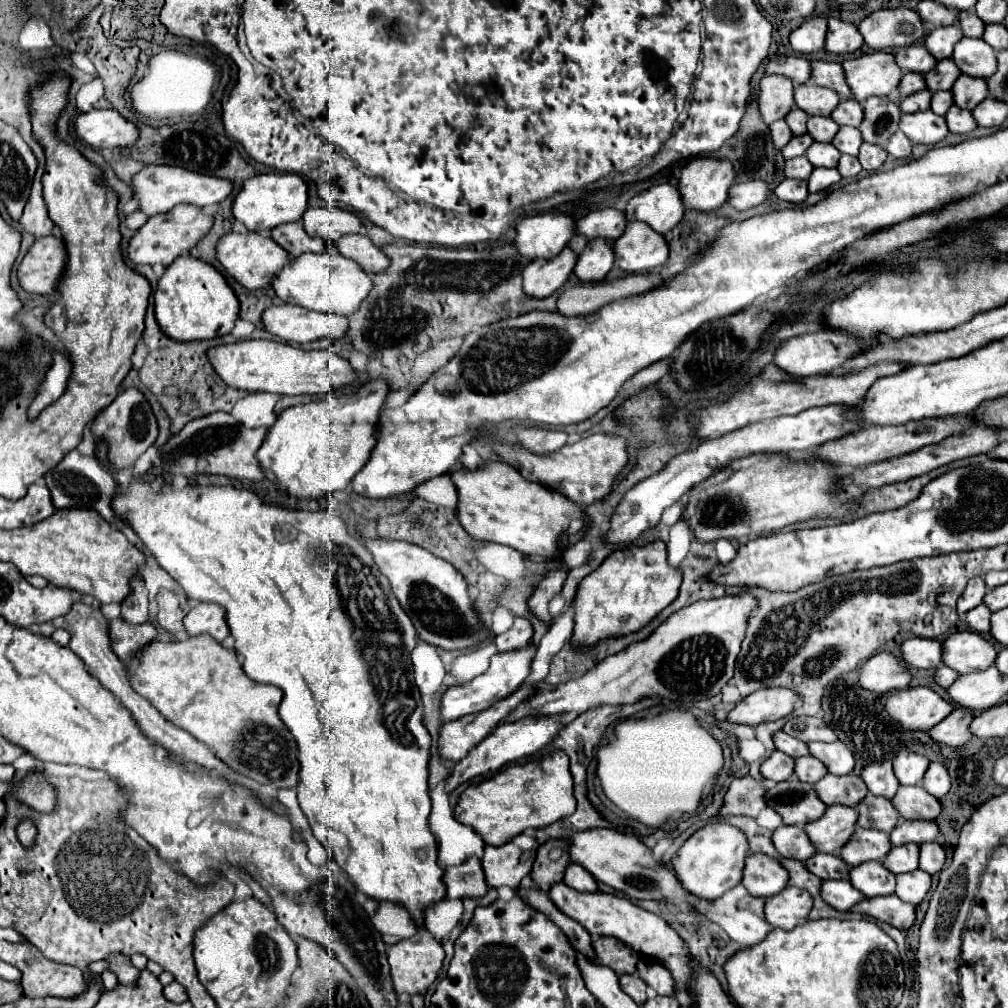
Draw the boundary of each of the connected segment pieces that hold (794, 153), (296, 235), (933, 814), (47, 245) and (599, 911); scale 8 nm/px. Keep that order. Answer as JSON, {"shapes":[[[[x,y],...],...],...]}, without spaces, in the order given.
{"shapes":[[[[798,135],[798,137],[792,137],[788,141],[788,145],[782,149],[782,155],[786,159],[792,159],[792,157],[798,157],[798,155],[804,155],[808,151],[808,147],[812,145],[812,137],[806,135]]],[[[302,221],[278,225],[276,229],[272,229],[272,239],[282,249],[286,249],[292,259],[296,259],[296,257],[300,257],[302,253],[308,253],[308,251],[320,253],[320,251],[326,251],[328,249],[328,243],[324,239],[310,237],[308,233],[304,233]]],[[[922,785],[900,787],[892,799],[902,819],[936,819],[940,815],[940,801],[932,797]]],[[[40,237],[34,241],[30,251],[24,255],[18,267],[18,279],[22,289],[30,293],[52,295],[56,291],[56,283],[66,269],[66,247],[62,237]]],[[[562,881],[552,885],[552,889],[548,889],[548,897],[554,901],[554,905],[568,917],[572,917],[574,921],[578,921],[580,925],[584,925],[584,929],[588,929],[588,933],[594,935],[608,935],[608,937],[616,937],[622,943],[626,943],[630,949],[648,955],[648,957],[656,957],[662,961],[662,965],[672,973],[676,987],[688,987],[688,977],[690,977],[690,953],[684,949],[684,941],[680,939],[680,935],[658,915],[644,911],[638,905],[632,905],[628,899],[618,897],[618,895],[610,895],[610,893],[576,893],[576,889],[564,885]]]]}

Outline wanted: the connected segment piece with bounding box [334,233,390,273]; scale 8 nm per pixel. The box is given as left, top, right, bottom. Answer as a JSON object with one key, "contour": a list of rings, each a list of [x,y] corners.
{"contour":[[[344,235],[342,239],[338,239],[334,243],[336,251],[352,261],[358,261],[358,265],[366,271],[366,273],[382,273],[384,269],[388,269],[390,261],[384,255],[382,249],[378,249],[366,235]]]}

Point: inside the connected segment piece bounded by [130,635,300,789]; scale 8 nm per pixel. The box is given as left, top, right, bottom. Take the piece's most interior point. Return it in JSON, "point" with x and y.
{"point":[197,684]}

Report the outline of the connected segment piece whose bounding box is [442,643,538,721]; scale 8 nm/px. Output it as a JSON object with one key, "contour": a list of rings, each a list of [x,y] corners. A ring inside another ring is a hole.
{"contour":[[[530,643],[528,647],[520,647],[516,651],[506,651],[506,653],[492,655],[490,667],[482,675],[478,675],[476,679],[472,679],[466,685],[450,687],[444,693],[444,697],[442,697],[442,719],[444,721],[454,721],[454,719],[464,717],[468,713],[476,713],[476,711],[488,709],[498,699],[504,699],[510,693],[514,693],[524,683],[524,679],[530,675],[530,671],[532,671],[532,659],[534,659],[536,651],[538,651],[538,645]]]}

